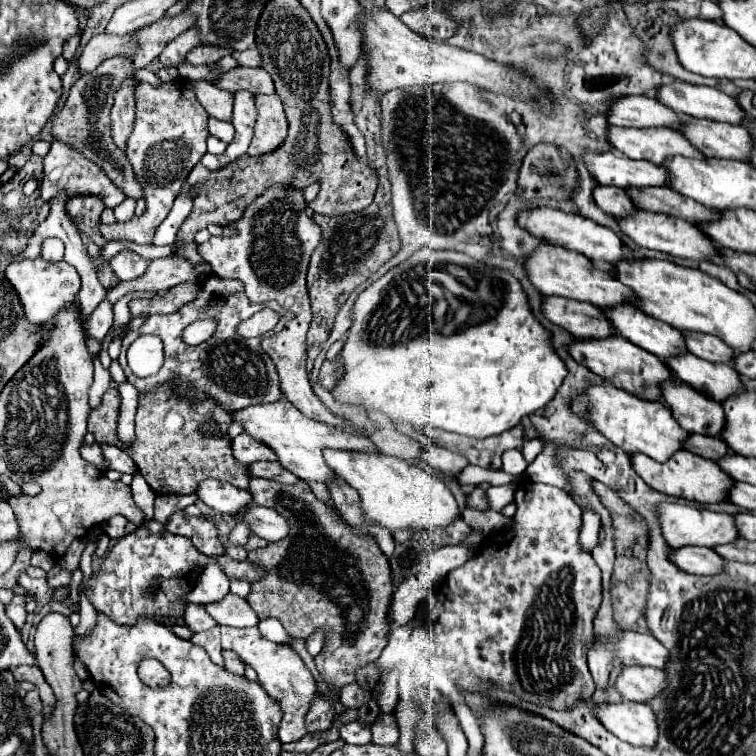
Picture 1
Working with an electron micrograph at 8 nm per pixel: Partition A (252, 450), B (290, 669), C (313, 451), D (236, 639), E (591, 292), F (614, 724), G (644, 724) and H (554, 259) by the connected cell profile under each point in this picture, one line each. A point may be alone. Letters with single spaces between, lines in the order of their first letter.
A
B D
C
E H
F G

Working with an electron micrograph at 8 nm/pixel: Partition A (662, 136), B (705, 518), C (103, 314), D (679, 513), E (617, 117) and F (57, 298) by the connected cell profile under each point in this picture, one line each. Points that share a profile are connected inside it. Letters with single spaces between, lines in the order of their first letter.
A
B D
C
E
F

